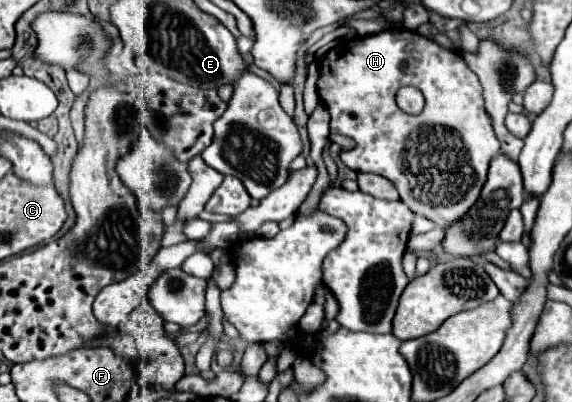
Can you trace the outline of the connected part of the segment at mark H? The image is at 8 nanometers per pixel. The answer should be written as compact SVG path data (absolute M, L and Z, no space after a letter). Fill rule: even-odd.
M396 27L378 35L340 41L326 53L320 69L318 95L330 113L330 131L346 135L356 143L352 149L342 151L342 163L356 173L376 173L390 179L400 187L400 197L410 211L432 219L438 227L446 227L466 215L486 183L488 165L500 151L500 143L484 111L482 85L476 73L466 67L462 55L440 47L416 31ZM404 85L414 85L424 93L426 107L420 115L408 115L396 105L396 91Z

